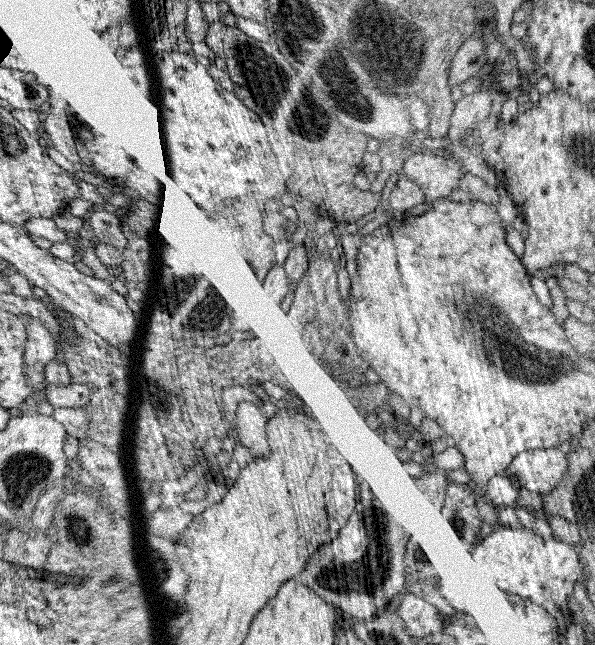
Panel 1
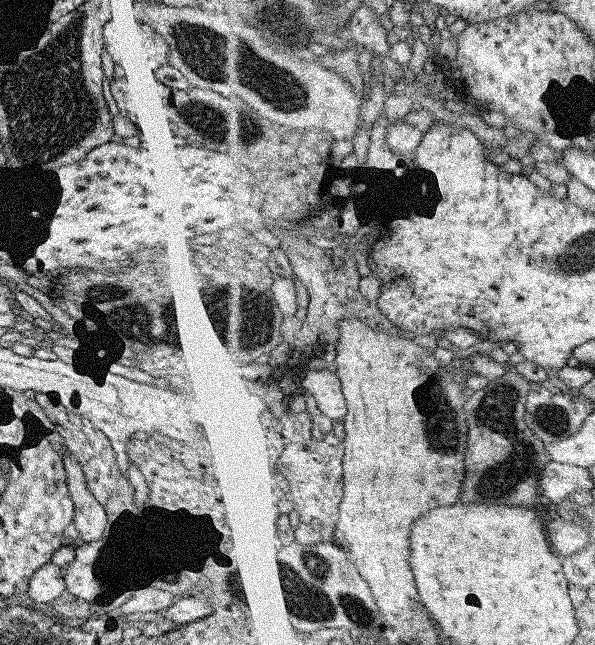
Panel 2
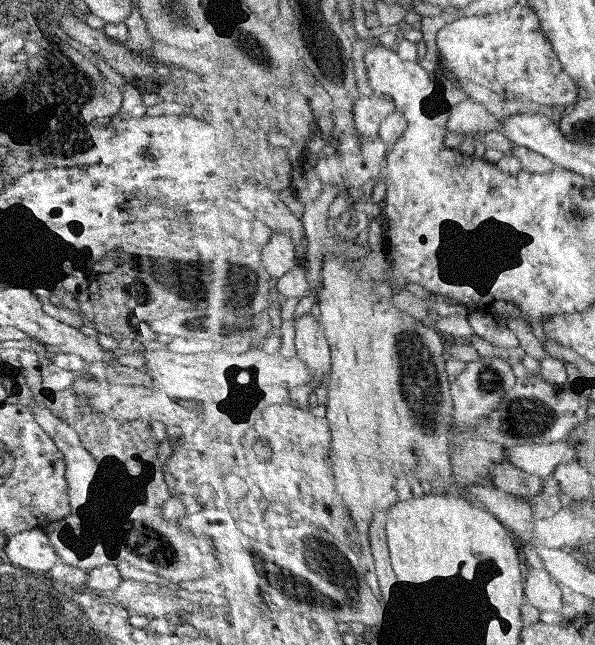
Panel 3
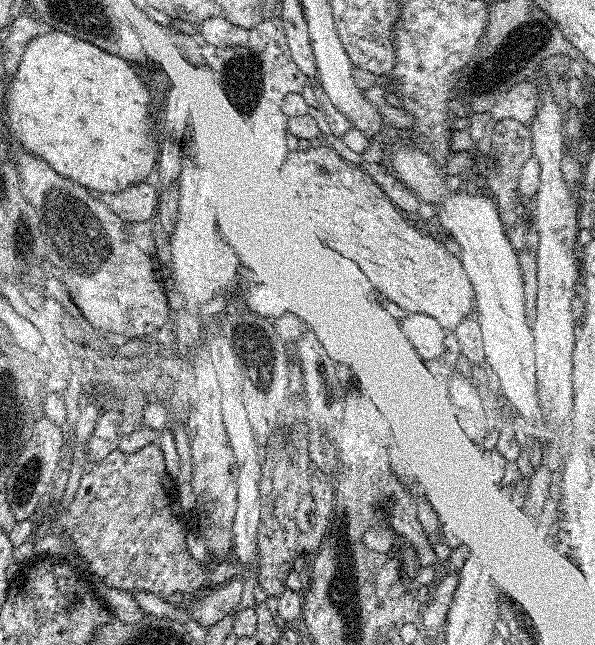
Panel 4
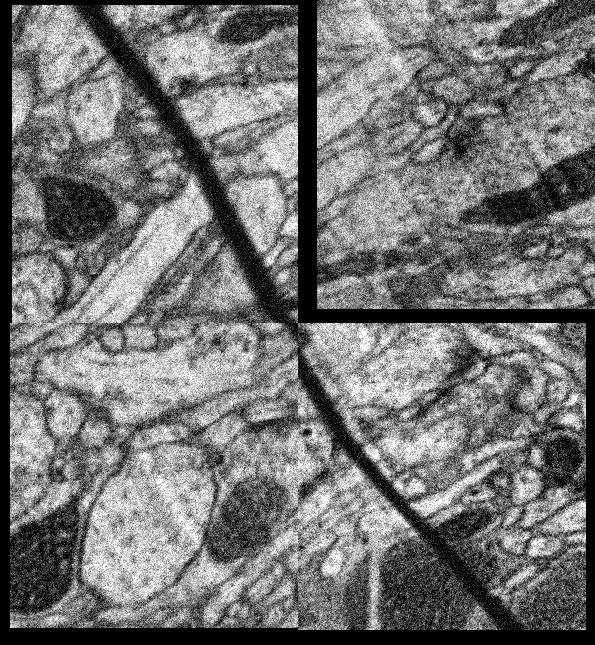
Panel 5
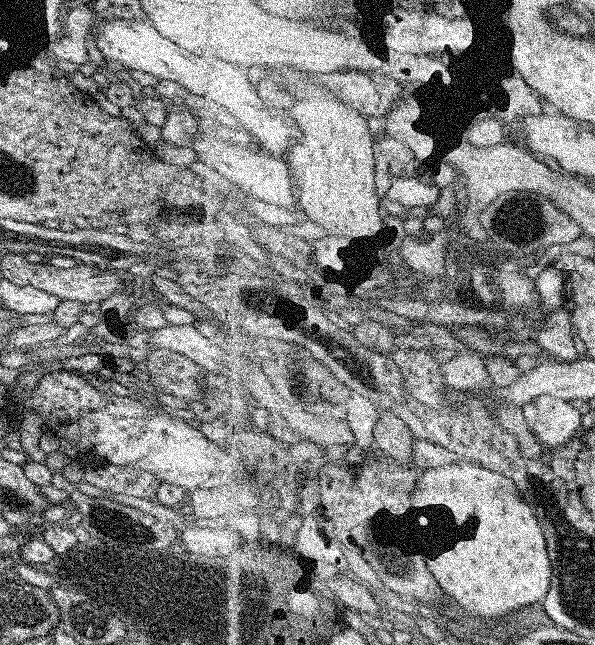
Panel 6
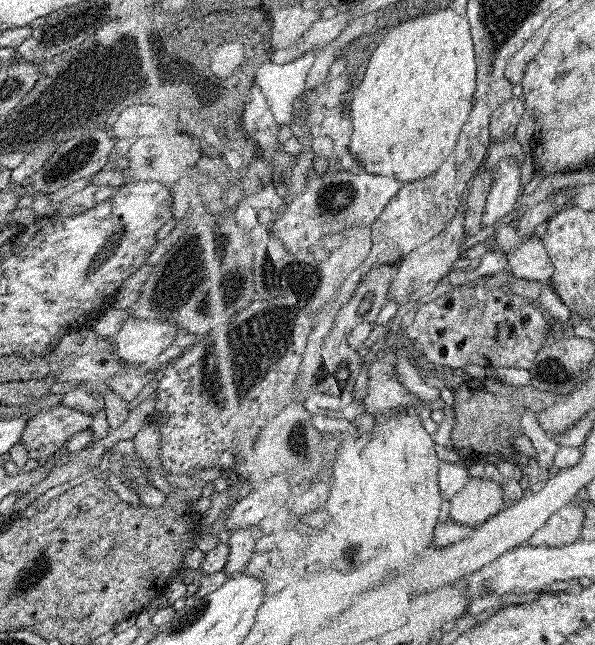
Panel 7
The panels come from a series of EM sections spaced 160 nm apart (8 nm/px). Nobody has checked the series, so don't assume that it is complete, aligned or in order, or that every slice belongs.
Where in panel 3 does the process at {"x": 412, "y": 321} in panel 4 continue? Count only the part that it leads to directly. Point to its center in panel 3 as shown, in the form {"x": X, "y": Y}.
{"x": 279, "y": 255}

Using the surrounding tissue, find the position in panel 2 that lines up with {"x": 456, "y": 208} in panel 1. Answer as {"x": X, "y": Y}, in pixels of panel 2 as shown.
{"x": 428, "y": 158}

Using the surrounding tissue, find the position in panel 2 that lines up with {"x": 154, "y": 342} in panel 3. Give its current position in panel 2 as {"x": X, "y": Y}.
{"x": 139, "y": 376}

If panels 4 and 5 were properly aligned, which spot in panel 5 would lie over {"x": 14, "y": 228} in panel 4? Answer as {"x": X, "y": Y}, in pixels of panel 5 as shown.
{"x": 261, "y": 575}

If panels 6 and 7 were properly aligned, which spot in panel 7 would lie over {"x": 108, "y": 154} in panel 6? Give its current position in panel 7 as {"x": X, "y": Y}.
{"x": 169, "y": 519}

